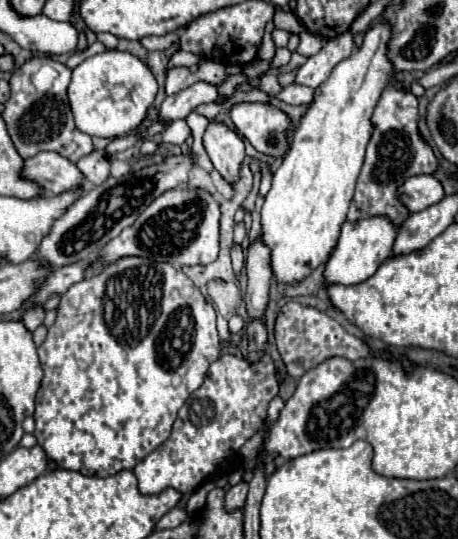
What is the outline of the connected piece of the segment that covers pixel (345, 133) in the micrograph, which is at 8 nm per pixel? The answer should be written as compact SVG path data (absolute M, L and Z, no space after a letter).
M380 22L368 28L368 32L364 34L364 42L348 58L338 62L332 74L328 76L328 80L314 90L314 98L308 104L306 114L300 118L298 126L294 128L290 150L286 152L280 168L274 172L272 188L266 194L266 202L262 206L262 236L266 244L270 244L272 248L274 278L278 282L288 282L288 284L300 282L318 264L328 260L330 250L338 242L340 228L346 220L346 212L354 196L356 178L364 162L366 144L370 142L370 136L376 128L372 122L372 112L382 92L386 90L388 82L394 76L394 66L388 60L390 36L392 36L390 22Z

